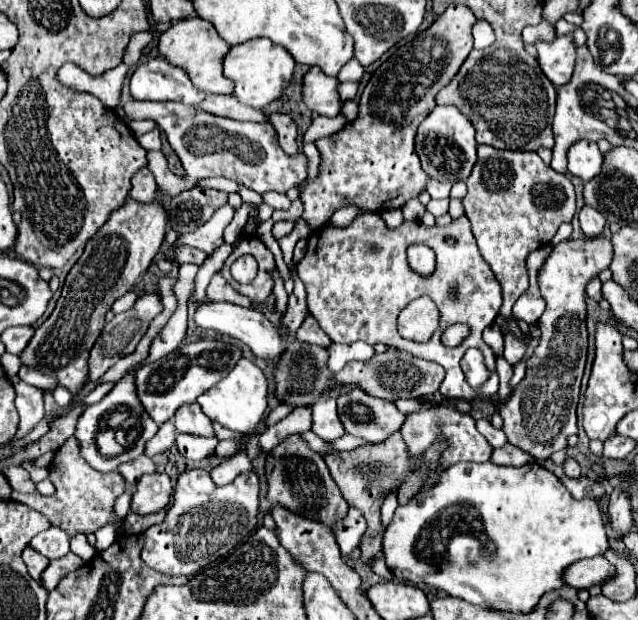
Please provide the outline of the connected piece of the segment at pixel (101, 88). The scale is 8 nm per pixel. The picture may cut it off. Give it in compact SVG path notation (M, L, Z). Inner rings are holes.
M64 64L58 74L56 80L66 86L66 76L70 76L70 88L76 92L86 92L96 96L104 106L108 106L110 110L114 110L120 104L120 96L122 96L122 84L126 78L126 64L120 64L112 70L108 70L104 76L88 76L88 72L84 72L78 66L72 64Z

